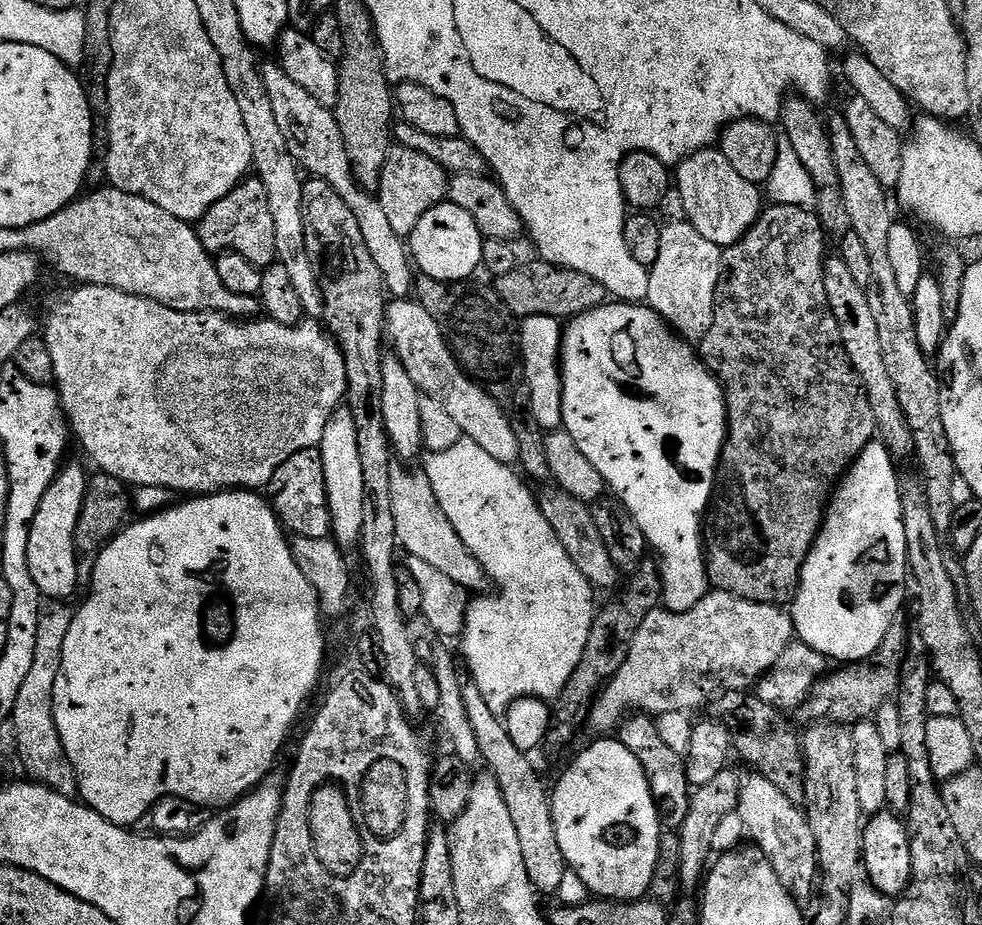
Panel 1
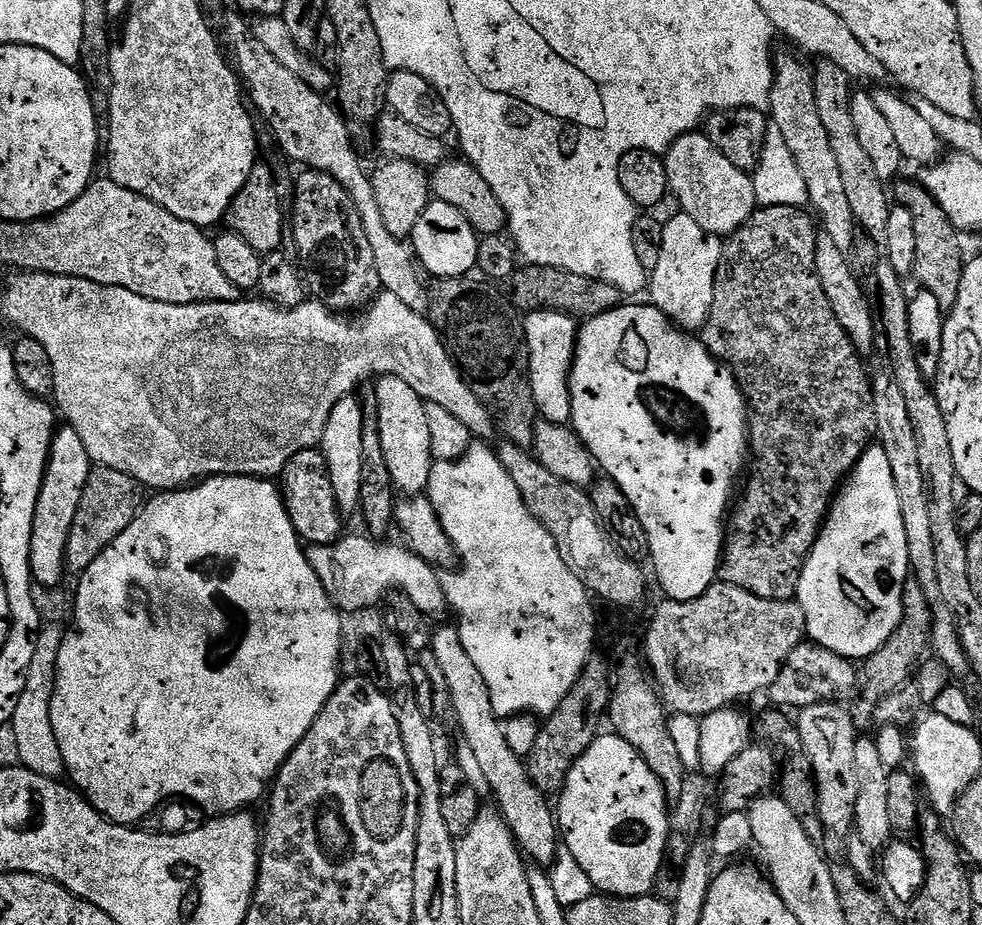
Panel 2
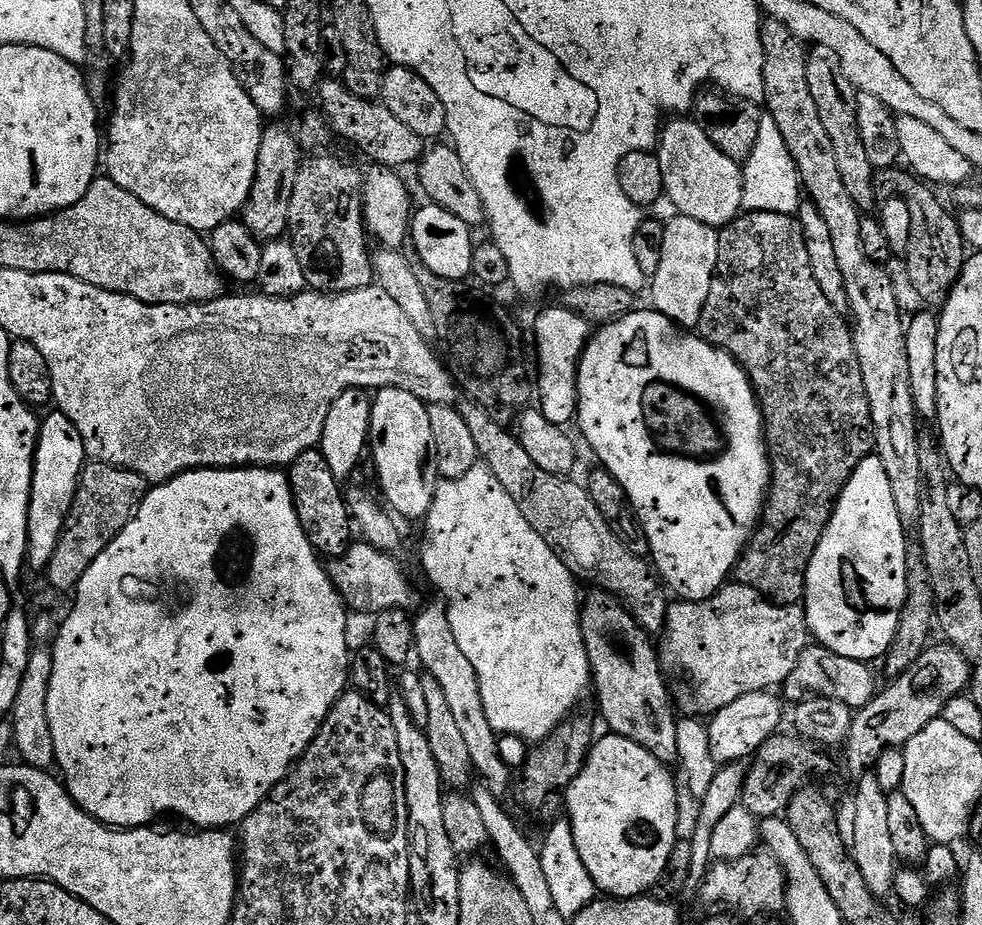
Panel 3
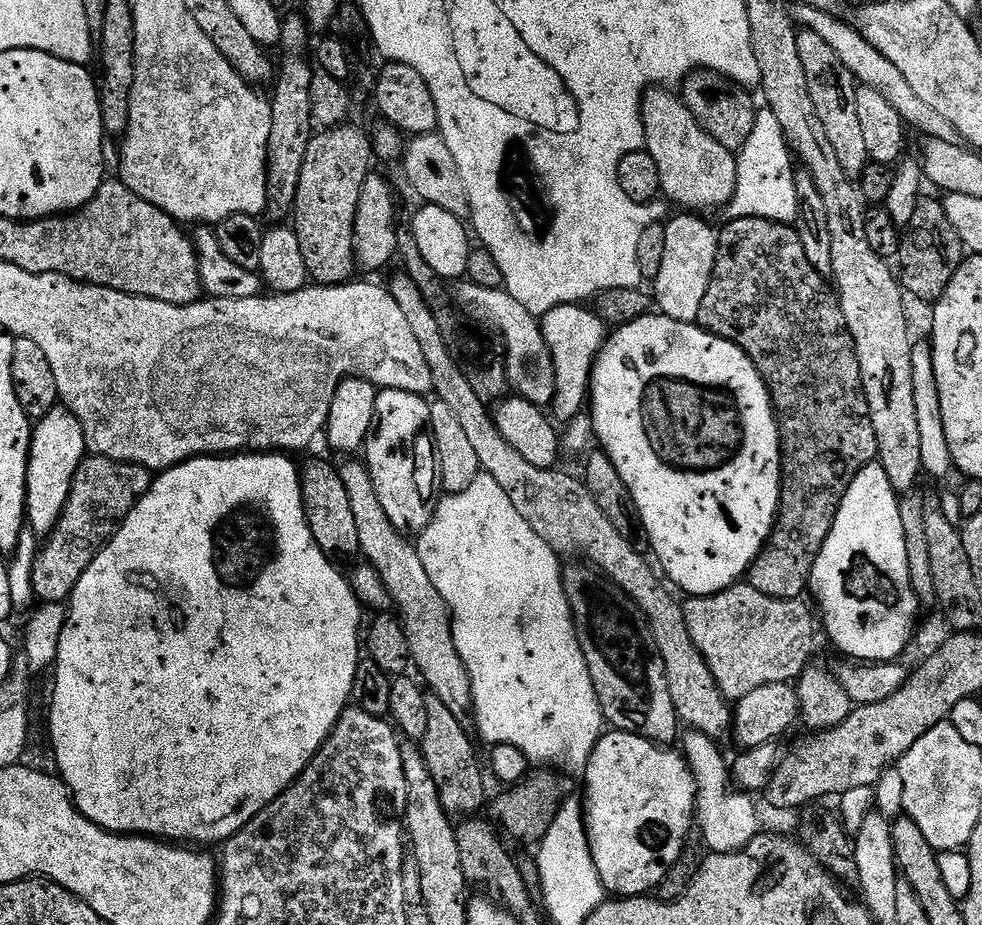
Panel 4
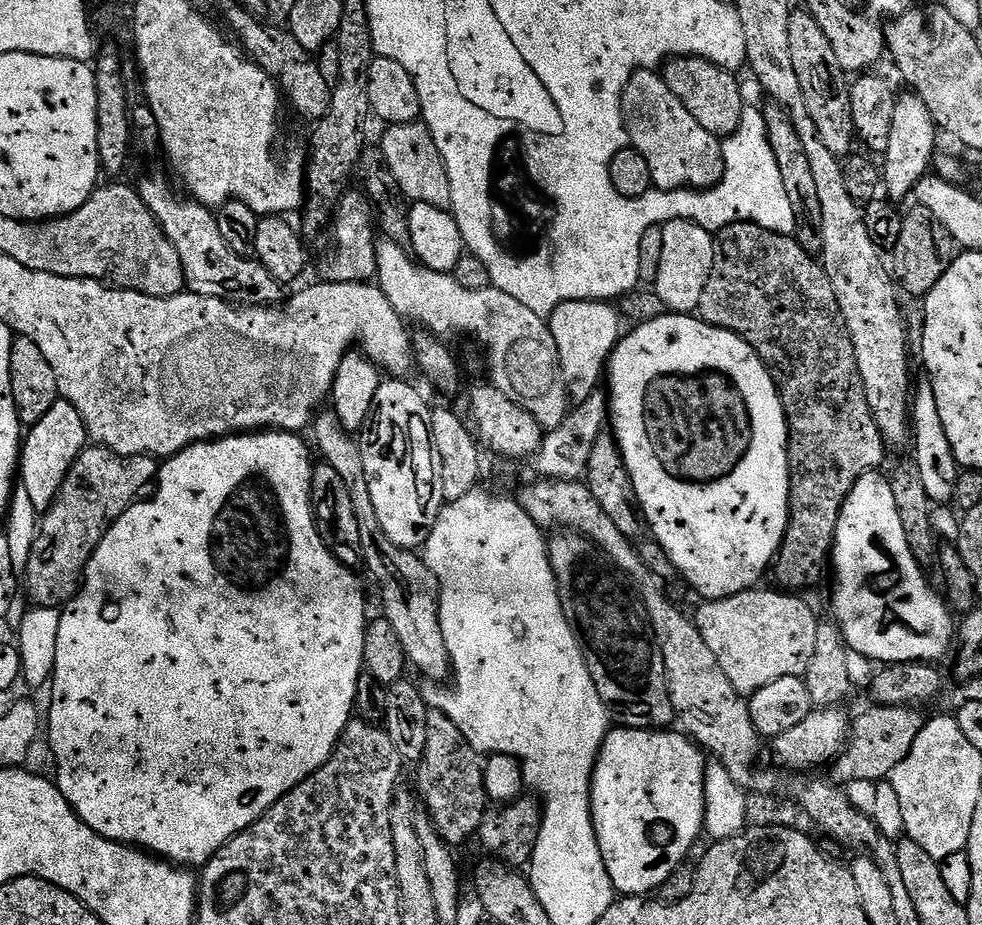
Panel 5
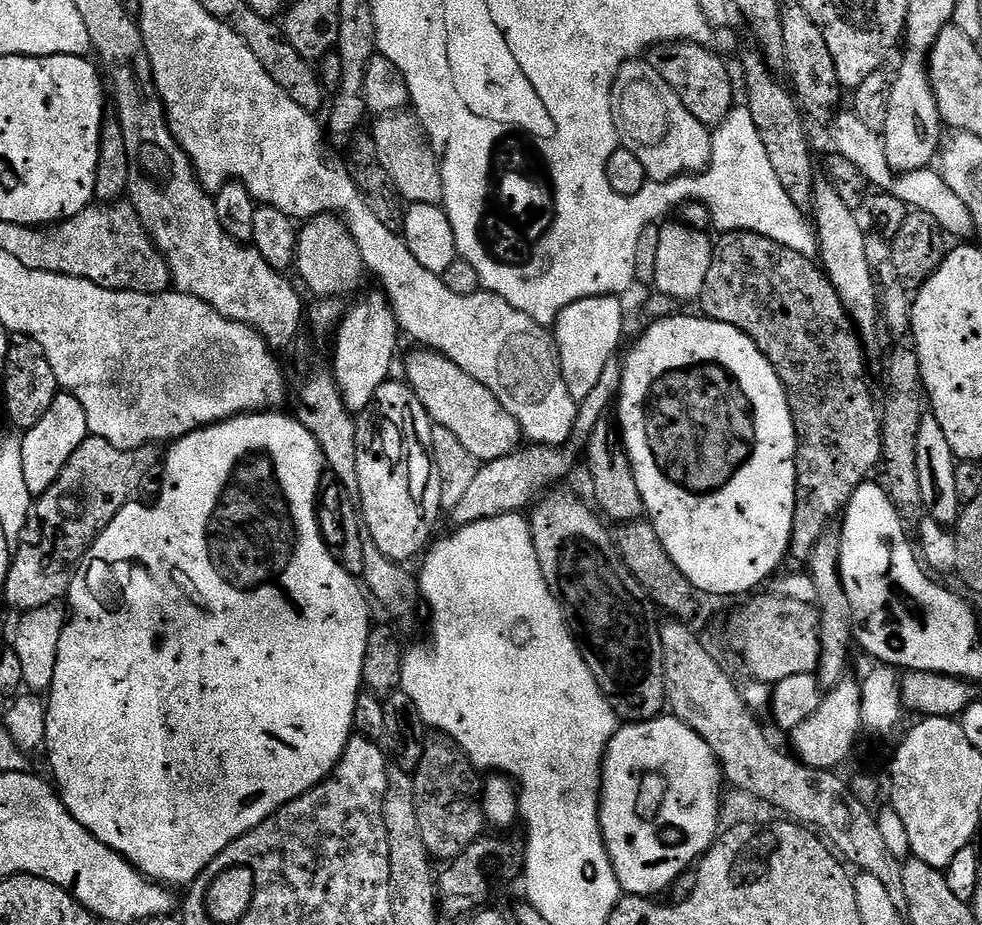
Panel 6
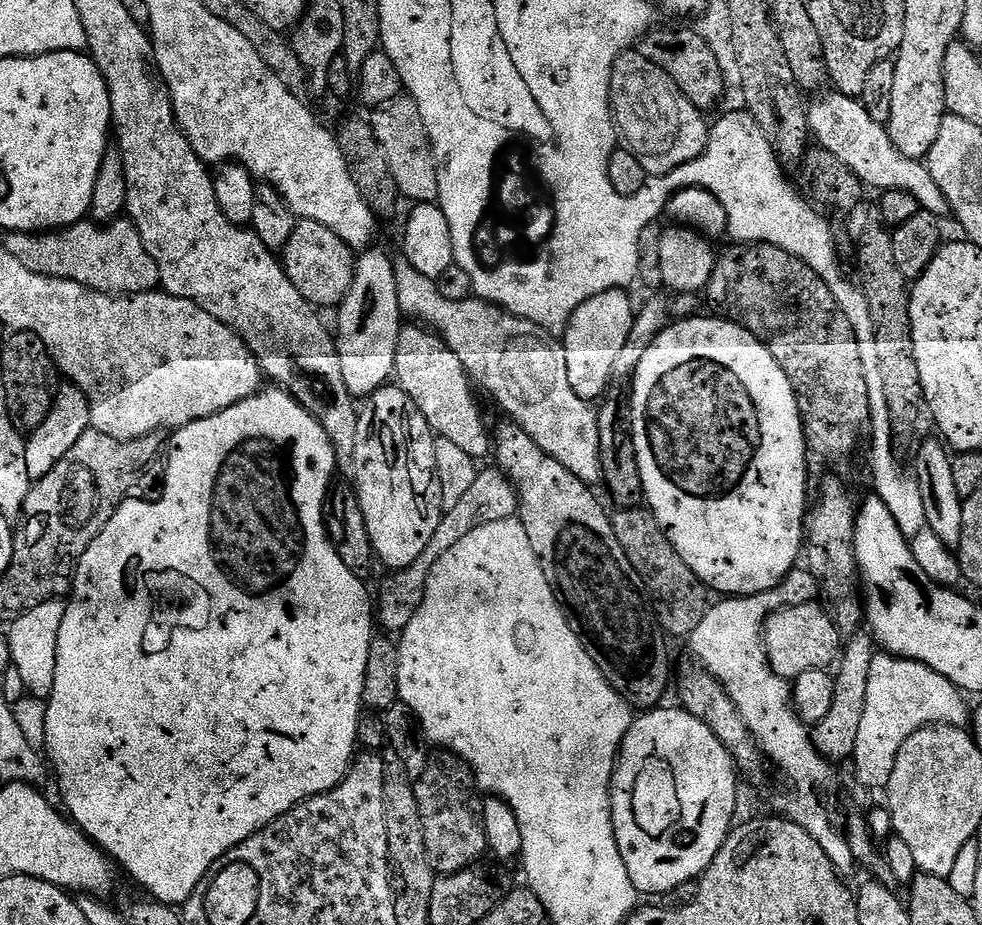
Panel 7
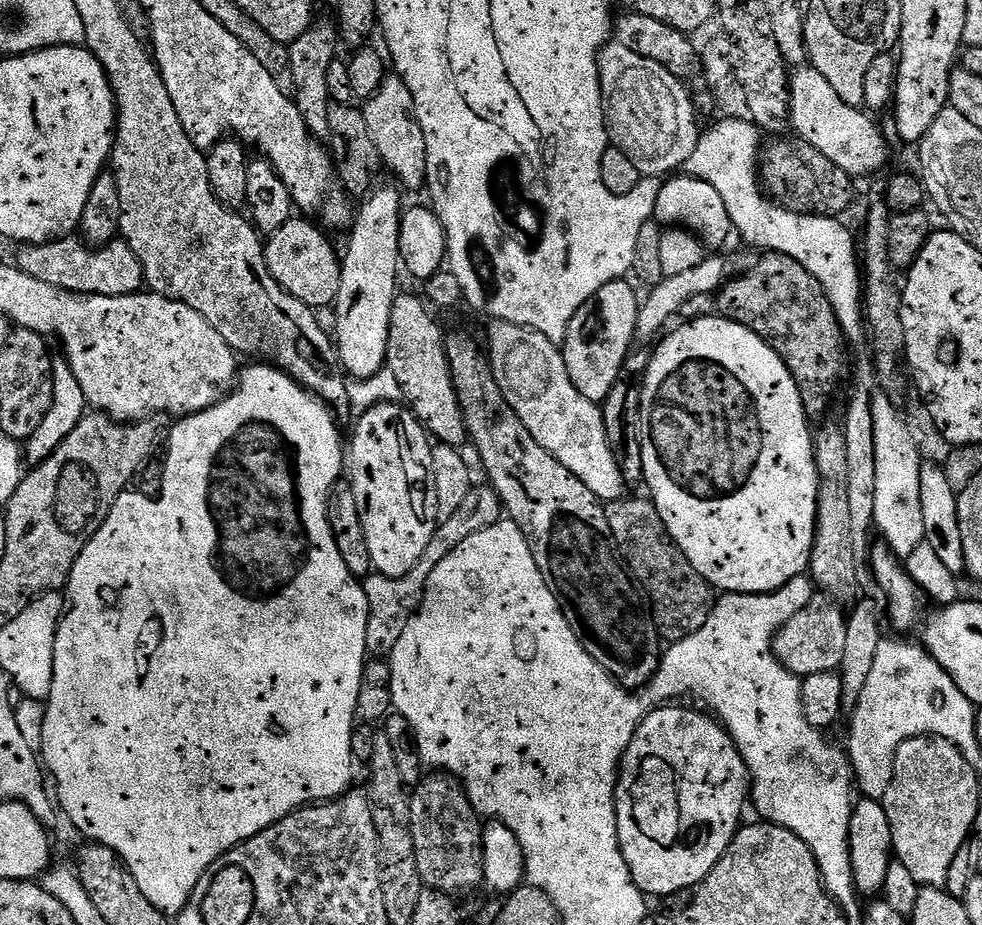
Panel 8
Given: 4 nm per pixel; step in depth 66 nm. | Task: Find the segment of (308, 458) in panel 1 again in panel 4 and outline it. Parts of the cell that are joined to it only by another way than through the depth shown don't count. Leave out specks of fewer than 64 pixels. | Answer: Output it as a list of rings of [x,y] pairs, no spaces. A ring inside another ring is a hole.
[[[308,460],[300,468],[300,485],[304,495],[304,513],[314,534],[314,542],[318,542],[328,557],[337,561],[348,560],[351,556],[359,557],[361,549],[357,523],[350,510],[349,495],[346,494],[339,467],[328,460]]]

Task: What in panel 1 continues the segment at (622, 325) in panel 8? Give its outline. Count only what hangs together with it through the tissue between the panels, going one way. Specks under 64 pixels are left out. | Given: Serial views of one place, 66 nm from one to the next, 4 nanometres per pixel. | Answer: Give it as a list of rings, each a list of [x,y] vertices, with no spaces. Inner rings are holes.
[[[525,316],[519,321],[520,349],[524,355],[526,382],[530,386],[530,406],[534,410],[534,422],[543,428],[545,433],[558,432],[564,427],[562,418],[562,374],[560,373],[560,347],[564,341],[564,328],[561,321],[549,316]]]

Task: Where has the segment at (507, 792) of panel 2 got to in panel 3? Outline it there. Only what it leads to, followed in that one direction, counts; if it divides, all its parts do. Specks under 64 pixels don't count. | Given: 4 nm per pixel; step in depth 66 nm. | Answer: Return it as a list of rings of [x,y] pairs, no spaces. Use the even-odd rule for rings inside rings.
[[[436,598],[436,601],[428,605],[419,616],[417,614],[413,624],[415,626],[414,638],[416,639],[414,645],[415,659],[417,661],[420,659],[421,666],[419,665],[419,667],[425,673],[438,678],[439,685],[446,693],[447,704],[451,707],[455,722],[459,725],[459,731],[463,735],[463,740],[466,741],[467,749],[470,750],[473,769],[478,773],[479,779],[487,782],[494,795],[501,798],[507,797],[508,787],[510,787],[509,792],[513,787],[512,776],[514,776],[514,772],[513,769],[506,766],[506,762],[502,760],[502,754],[498,752],[500,736],[490,726],[490,718],[486,718],[486,706],[482,704],[482,686],[478,682],[478,674],[474,670],[473,664],[470,663],[470,658],[466,658],[466,654],[462,654],[462,650],[458,647],[458,641],[454,638],[454,630],[450,627],[447,604],[444,603],[443,599]]]

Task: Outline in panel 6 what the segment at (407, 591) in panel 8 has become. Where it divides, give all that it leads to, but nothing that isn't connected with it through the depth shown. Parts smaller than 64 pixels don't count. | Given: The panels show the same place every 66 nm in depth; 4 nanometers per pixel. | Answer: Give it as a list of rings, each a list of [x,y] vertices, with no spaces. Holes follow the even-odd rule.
[[[532,444],[521,447],[506,458],[492,460],[489,464],[480,464],[474,474],[474,482],[470,482],[466,490],[466,495],[458,501],[458,506],[450,510],[453,525],[456,528],[465,528],[468,524],[498,518],[511,512],[523,513],[525,511],[523,508],[527,509],[541,493],[559,485],[556,484],[559,480],[564,480],[571,474],[572,456],[568,450],[564,446]]]

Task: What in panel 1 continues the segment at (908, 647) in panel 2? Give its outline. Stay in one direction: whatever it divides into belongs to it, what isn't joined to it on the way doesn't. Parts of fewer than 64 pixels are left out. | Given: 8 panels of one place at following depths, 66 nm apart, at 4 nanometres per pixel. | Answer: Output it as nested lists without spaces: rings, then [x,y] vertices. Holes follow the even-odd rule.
[[[903,622],[890,626],[886,638],[865,660],[848,662],[841,672],[825,675],[814,686],[806,702],[800,705],[798,715],[807,722],[831,721],[834,724],[855,726],[861,720],[875,717],[876,712],[884,704],[889,703],[899,693],[902,678],[902,662],[908,653],[910,631]]]

